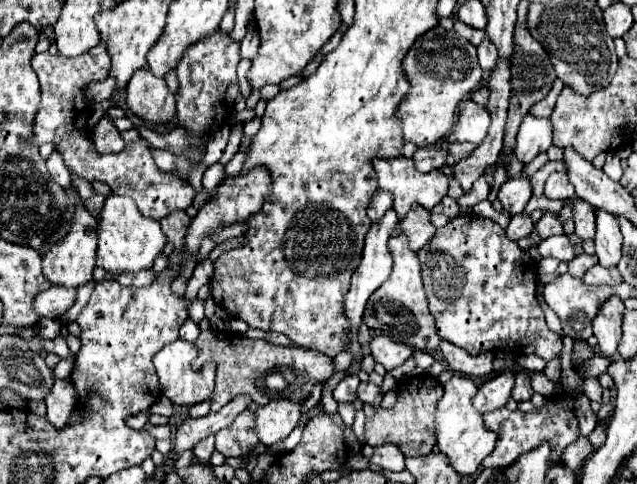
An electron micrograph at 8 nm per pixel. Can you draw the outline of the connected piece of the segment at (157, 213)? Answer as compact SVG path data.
M97 44L87 54L77 58L65 58L61 54L51 56L49 52L33 56L33 70L41 82L41 106L35 118L33 138L35 146L51 142L57 152L61 152L63 162L69 170L75 170L87 182L101 180L105 182L113 194L129 196L137 202L137 208L145 218L161 220L173 210L187 210L195 198L195 190L189 182L181 182L181 178L173 178L173 174L159 170L151 154L152 146L140 138L135 142L127 142L121 152L97 154L89 142L85 120L89 118L89 100L85 98L85 90L89 82L105 80L109 74L109 54L107 48Z

